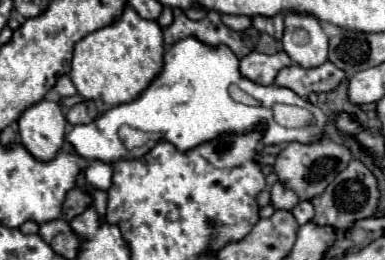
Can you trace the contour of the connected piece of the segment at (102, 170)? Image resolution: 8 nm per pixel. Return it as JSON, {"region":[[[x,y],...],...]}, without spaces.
{"region":[[[89,161],[85,171],[87,185],[91,185],[93,189],[105,189],[105,191],[111,185],[111,175],[113,175],[113,167],[103,161]]]}

